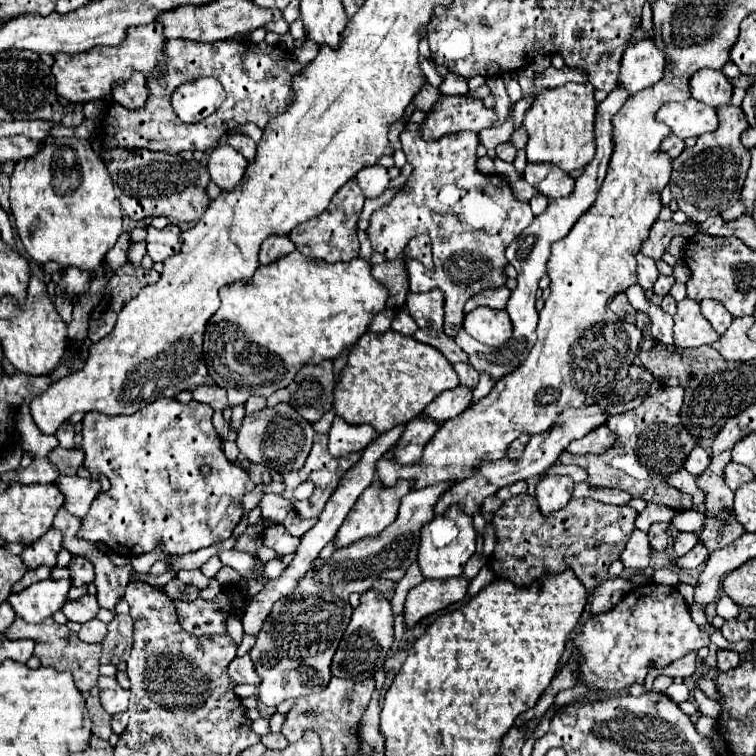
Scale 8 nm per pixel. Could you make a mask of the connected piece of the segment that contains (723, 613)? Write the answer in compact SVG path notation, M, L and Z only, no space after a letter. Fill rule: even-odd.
M722 595L720 599L718 599L718 615L722 617L722 619L738 619L738 615L740 615L740 607L728 597L728 595Z

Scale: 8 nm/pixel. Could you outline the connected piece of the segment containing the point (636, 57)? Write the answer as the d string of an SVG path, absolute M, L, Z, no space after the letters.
M644 39L636 43L636 47L628 47L624 51L618 83L630 95L634 95L642 89L652 87L664 75L664 67L664 51L660 51L652 39Z

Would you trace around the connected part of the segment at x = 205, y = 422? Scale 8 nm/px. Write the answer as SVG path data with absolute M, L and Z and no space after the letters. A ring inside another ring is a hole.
M158 399L128 417L86 413L82 421L82 449L86 453L84 467L90 473L104 473L110 481L110 489L92 501L78 531L80 539L102 543L122 557L150 553L156 547L166 555L186 555L210 547L216 541L226 541L240 523L244 493L252 491L256 485L242 467L226 459L212 425L212 413L214 409L210 405L198 401L184 405L176 399ZM202 465L210 465L212 473L208 477L200 475Z

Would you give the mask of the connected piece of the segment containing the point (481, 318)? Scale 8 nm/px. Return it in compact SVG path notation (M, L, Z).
M478 307L464 317L464 329L476 341L498 347L512 337L512 321L508 319L506 311Z

